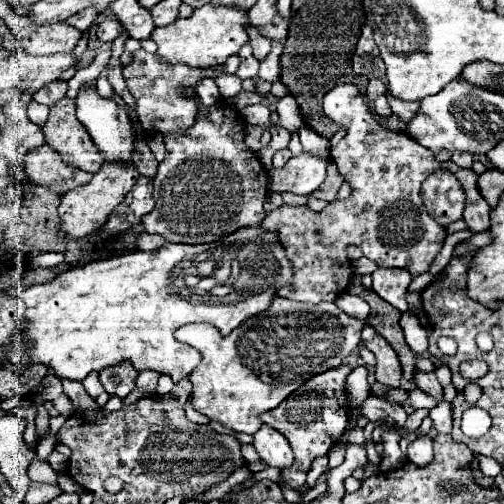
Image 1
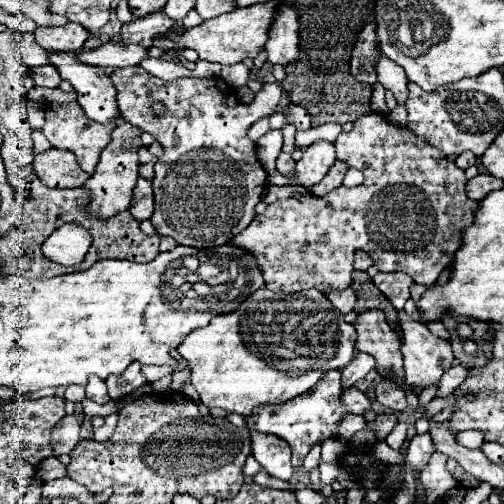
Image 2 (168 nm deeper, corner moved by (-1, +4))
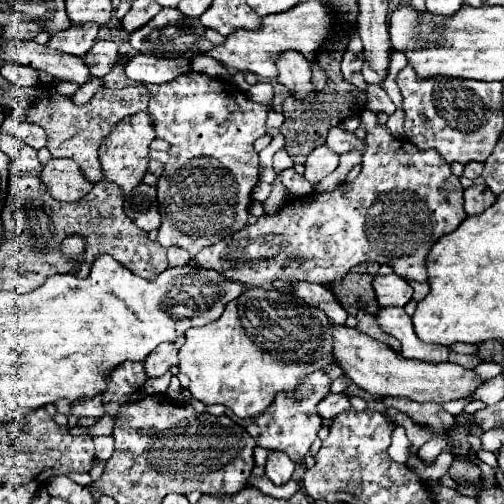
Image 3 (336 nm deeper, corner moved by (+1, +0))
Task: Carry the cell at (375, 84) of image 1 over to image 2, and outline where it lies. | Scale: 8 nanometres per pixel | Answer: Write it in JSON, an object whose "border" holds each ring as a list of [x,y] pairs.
{"border":[[[376,82],[372,84],[372,110],[374,112],[380,112],[380,114],[386,114],[388,108],[386,108],[386,102],[384,102],[384,88]]]}

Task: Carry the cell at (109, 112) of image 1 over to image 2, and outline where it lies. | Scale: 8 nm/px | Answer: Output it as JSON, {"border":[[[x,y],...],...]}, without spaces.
{"border":[[[54,52],[50,54],[50,64],[54,64],[60,76],[74,86],[78,104],[90,120],[100,124],[122,122],[116,106],[116,88],[102,68],[82,64],[74,52]]]}

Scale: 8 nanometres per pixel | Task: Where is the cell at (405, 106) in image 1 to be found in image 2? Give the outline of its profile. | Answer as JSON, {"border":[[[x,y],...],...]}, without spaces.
{"border":[[[382,56],[376,62],[376,74],[378,74],[378,82],[396,96],[398,104],[404,104],[408,98],[408,80],[404,70],[398,64],[394,64],[390,58]]]}

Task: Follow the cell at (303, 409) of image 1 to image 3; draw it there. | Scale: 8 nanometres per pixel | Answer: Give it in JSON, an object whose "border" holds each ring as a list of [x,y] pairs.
{"border":[[[316,371],[300,381],[293,397],[288,398],[284,393],[279,393],[278,398],[274,398],[274,402],[268,406],[268,410],[264,410],[258,418],[240,420],[230,410],[226,410],[226,414],[234,422],[238,420],[242,428],[246,428],[246,432],[254,436],[258,446],[268,448],[268,450],[282,450],[294,462],[302,462],[312,442],[316,440],[318,430],[322,428],[322,418],[316,414],[316,404],[328,393],[330,393],[330,378],[323,371]]]}

